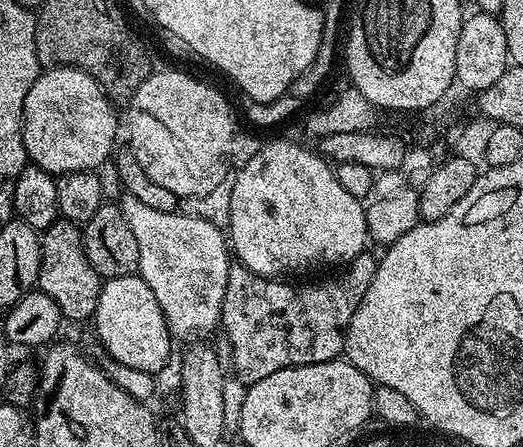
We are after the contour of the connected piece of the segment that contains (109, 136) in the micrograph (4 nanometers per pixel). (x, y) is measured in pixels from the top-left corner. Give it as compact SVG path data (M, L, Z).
M78 67L45 68L36 77L32 89L28 89L28 97L24 97L22 140L27 160L55 177L77 171L98 171L101 163L111 158L118 127L120 131L120 115L114 112L114 107L115 104L106 96L102 86Z

